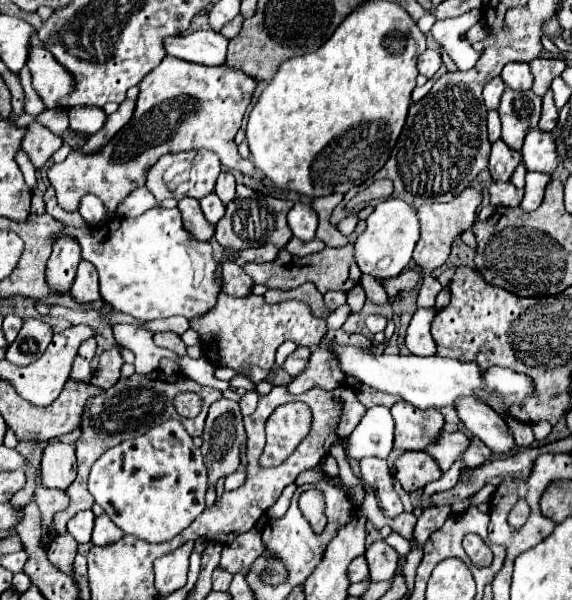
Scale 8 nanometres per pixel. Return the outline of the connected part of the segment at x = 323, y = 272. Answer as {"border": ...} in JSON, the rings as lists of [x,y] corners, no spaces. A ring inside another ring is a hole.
{"border":[[[352,245],[346,247],[326,247],[320,253],[308,255],[308,257],[294,257],[290,255],[286,249],[282,249],[282,253],[278,255],[276,261],[272,263],[248,263],[246,273],[250,273],[250,277],[254,277],[256,283],[264,283],[272,289],[294,289],[298,285],[302,285],[302,281],[314,281],[316,289],[324,295],[328,291],[344,291],[348,293],[354,285],[360,283],[360,269],[354,265],[354,257],[352,257]]]}

